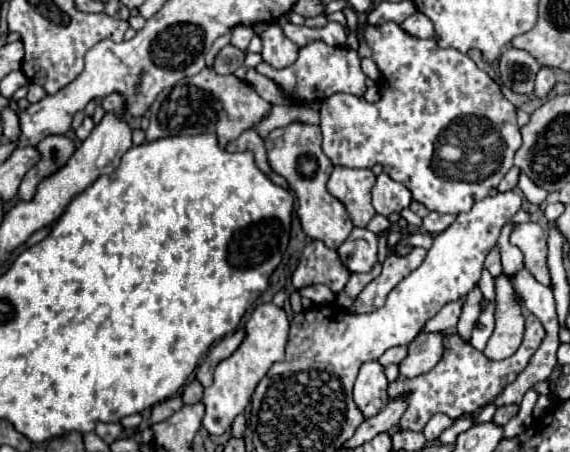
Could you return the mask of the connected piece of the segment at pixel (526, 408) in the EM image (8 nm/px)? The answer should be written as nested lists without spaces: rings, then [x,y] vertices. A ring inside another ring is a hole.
[[[526,391],[524,399],[522,399],[522,405],[520,405],[520,423],[522,423],[522,427],[528,427],[532,423],[532,409],[534,409],[536,399],[538,399],[536,391]]]

